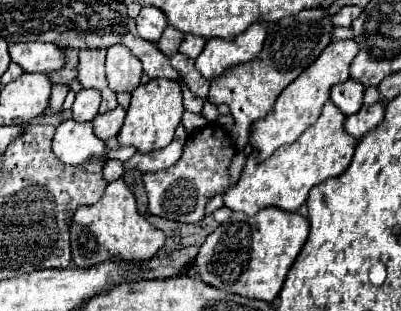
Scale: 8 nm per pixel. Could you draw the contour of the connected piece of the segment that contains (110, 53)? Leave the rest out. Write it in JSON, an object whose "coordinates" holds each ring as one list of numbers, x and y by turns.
{"coordinates":[[125,45,107,49,107,81,115,93,139,87,141,73,141,61]]}

